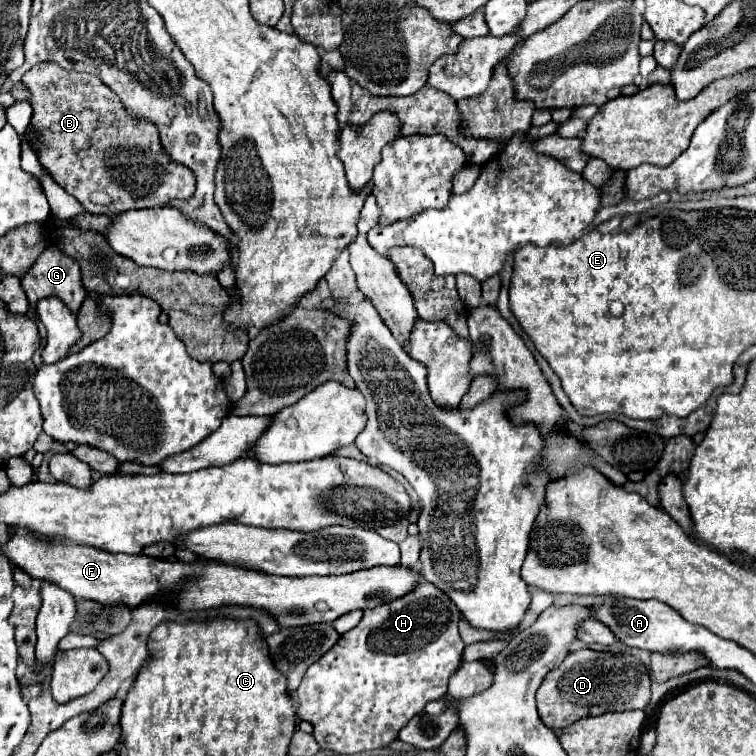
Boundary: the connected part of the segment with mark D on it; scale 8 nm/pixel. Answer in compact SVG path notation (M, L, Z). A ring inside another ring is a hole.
M578 650L546 674L536 692L540 720L554 732L562 732L584 716L600 716L606 712L644 710L650 702L650 676L640 660L626 654L610 654L596 650Z

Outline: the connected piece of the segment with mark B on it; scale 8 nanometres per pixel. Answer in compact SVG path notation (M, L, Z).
M44 62L44 64L38 64L38 66L34 66L32 70L28 70L28 72L22 76L22 82L24 82L24 84L28 86L28 90L32 92L32 98L30 98L30 104L32 104L32 110L34 110L34 114L32 114L32 126L40 132L40 138L34 140L32 146L34 146L34 152L38 154L40 164L50 172L50 176L54 178L54 182L58 182L70 196L74 196L88 212L92 212L92 214L106 214L106 216L114 218L114 216L124 214L124 212L128 212L128 210L162 206L162 204L166 204L170 198L188 198L188 196L192 196L192 192L194 192L194 188L196 188L196 178L192 176L192 172L188 172L188 168L184 168L182 164L174 164L174 162L168 160L168 156L164 154L164 150L162 150L162 146L160 146L160 142L158 142L156 126L154 126L152 122L148 122L148 120L138 120L138 118L130 116L130 114L124 110L120 98L118 98L108 86L104 86L104 82L102 82L100 78L96 78L96 76L92 76L92 74L86 74L86 72L64 70L64 68L60 68L58 64L54 64L54 62Z

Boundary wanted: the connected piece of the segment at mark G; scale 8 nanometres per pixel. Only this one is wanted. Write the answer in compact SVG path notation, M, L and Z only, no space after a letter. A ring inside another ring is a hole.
M50 246L46 248L38 258L36 264L32 264L32 268L22 276L22 288L28 296L30 306L36 306L38 300L48 298L48 296L56 296L60 298L74 314L80 310L84 298L86 298L86 288L82 284L82 276L80 276L80 266L76 264L76 260L72 260L72 256L60 252L58 248Z

